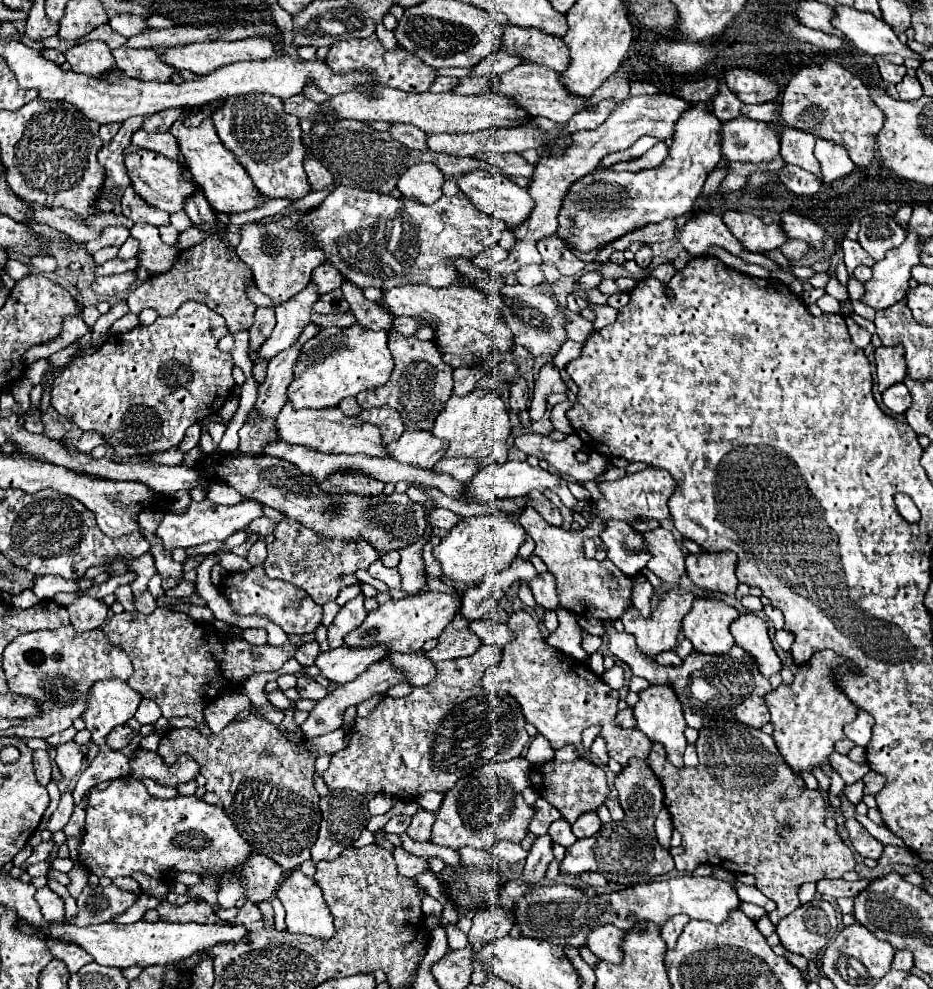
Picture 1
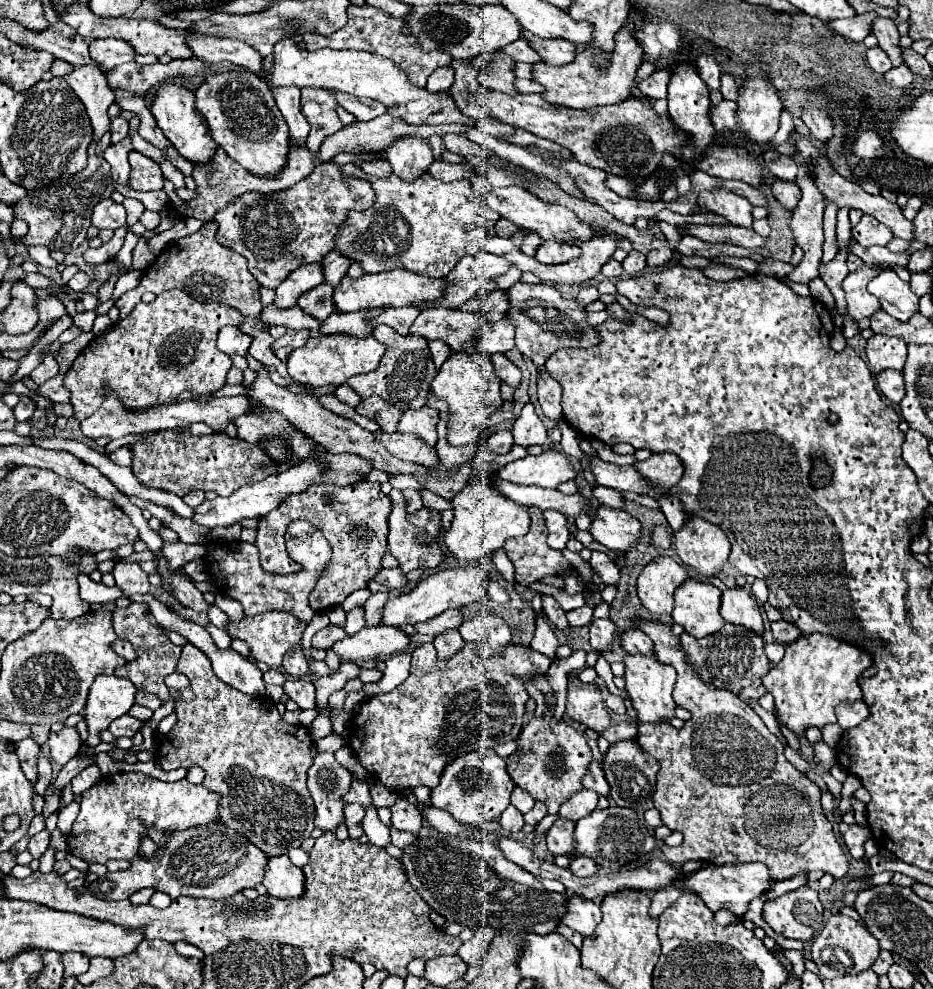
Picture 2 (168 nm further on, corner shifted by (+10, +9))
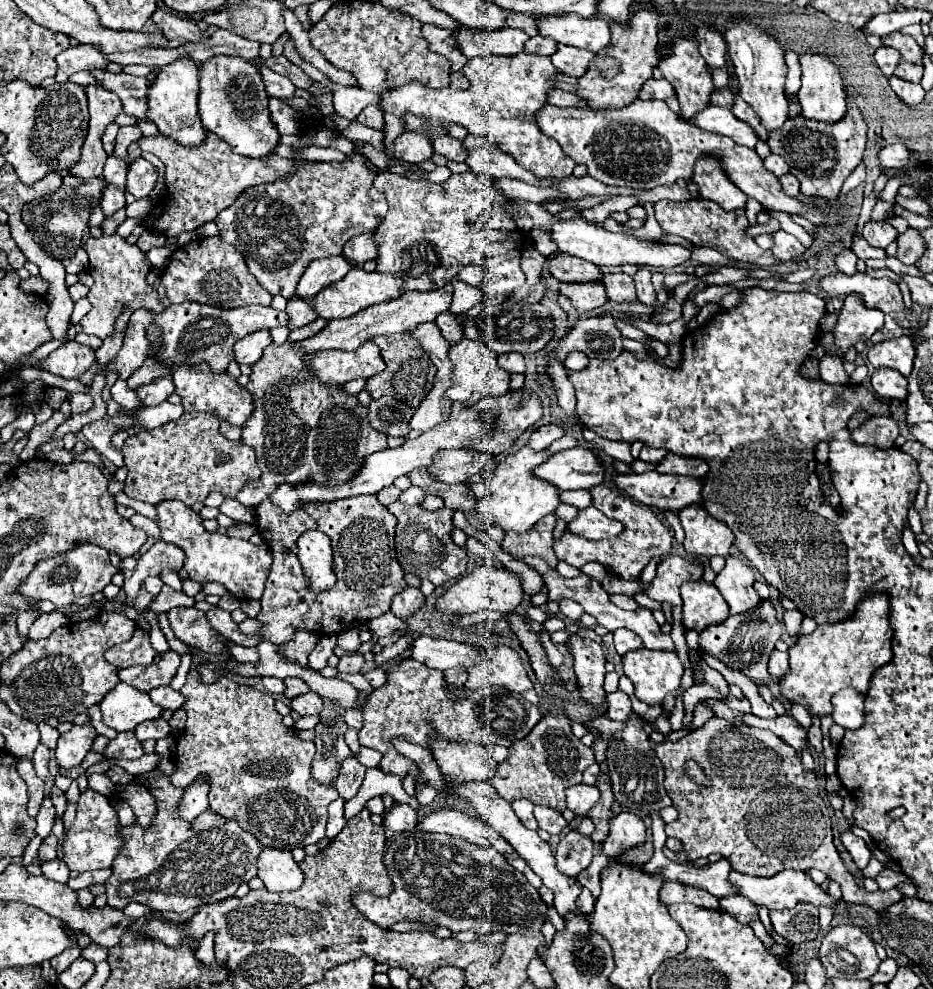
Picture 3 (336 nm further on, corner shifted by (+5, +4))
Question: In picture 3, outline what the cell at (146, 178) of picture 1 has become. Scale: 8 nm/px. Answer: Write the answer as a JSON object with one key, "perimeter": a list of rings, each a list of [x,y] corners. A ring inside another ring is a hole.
{"perimeter":[[[139,158],[129,166],[127,192],[131,192],[135,198],[147,198],[155,188],[155,184],[157,184],[157,168],[151,162]]]}

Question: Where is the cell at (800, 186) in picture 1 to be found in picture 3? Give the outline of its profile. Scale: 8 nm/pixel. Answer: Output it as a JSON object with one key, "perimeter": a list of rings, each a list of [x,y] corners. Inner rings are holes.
{"perimeter":[[[771,154],[771,156],[769,156],[769,158],[765,158],[763,162],[765,162],[765,168],[767,168],[769,172],[773,172],[777,178],[781,178],[783,174],[787,174],[787,172],[789,172],[787,162],[785,162],[781,156],[777,156],[777,154]]]}

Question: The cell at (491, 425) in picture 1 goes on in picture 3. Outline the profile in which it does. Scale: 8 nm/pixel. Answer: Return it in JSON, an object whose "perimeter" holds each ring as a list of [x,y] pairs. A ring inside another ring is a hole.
{"perimeter":[[[461,340],[459,344],[453,344],[449,350],[449,360],[453,362],[453,386],[445,394],[453,402],[471,406],[479,398],[485,398],[485,396],[497,398],[497,396],[509,392],[509,374],[499,368],[497,354],[493,350],[489,350],[489,346],[485,346],[483,342]]]}

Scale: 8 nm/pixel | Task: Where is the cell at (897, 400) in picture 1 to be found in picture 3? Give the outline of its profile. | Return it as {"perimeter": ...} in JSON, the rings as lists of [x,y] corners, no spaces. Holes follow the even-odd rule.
{"perimeter":[[[889,368],[875,370],[871,376],[871,384],[879,398],[887,398],[887,400],[907,398],[907,378],[903,374],[897,374],[897,370],[889,370]]]}

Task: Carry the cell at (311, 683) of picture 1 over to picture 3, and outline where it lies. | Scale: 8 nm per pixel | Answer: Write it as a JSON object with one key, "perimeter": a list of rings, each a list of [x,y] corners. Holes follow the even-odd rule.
{"perimeter":[[[307,692],[291,700],[291,708],[301,716],[313,716],[323,710],[323,698],[317,692]]]}

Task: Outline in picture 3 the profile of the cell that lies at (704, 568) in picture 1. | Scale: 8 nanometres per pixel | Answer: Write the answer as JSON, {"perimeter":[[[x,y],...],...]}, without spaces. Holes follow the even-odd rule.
{"perimeter":[[[691,504],[689,508],[683,508],[679,512],[681,526],[685,530],[685,542],[683,548],[691,558],[711,558],[711,556],[727,556],[729,548],[733,546],[735,536],[731,530],[711,518],[701,504]]]}

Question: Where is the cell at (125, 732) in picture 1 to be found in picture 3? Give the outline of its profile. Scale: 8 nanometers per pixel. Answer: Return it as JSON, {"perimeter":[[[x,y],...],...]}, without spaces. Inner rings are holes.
{"perimeter":[[[157,718],[157,720],[147,720],[147,722],[141,722],[141,724],[133,730],[133,734],[137,736],[139,742],[145,742],[145,740],[149,740],[149,738],[159,740],[159,738],[163,738],[163,736],[169,734],[169,724],[167,724],[165,720],[161,720],[161,718]]]}

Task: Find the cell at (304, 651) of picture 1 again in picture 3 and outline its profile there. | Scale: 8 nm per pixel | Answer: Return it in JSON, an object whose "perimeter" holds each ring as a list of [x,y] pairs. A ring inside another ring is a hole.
{"perimeter":[[[287,678],[285,684],[287,684],[285,698],[295,698],[295,696],[299,696],[299,694],[309,692],[309,686],[305,686],[305,682],[301,682],[301,678]]]}

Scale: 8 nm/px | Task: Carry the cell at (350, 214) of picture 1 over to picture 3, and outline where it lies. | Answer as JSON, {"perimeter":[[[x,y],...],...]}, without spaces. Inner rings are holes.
{"perimeter":[[[379,172],[375,176],[373,186],[385,194],[389,210],[379,228],[373,234],[373,240],[377,242],[377,272],[389,272],[395,276],[401,276],[405,280],[407,290],[437,290],[443,288],[451,278],[465,266],[465,264],[481,264],[485,266],[486,275],[481,284],[484,293],[482,302],[489,306],[501,304],[513,290],[523,286],[525,274],[519,266],[521,250],[523,250],[523,236],[515,234],[515,222],[509,214],[505,214],[499,204],[505,200],[495,188],[493,188],[491,176],[481,176],[473,172],[463,174],[451,174],[449,180],[443,184],[435,184],[431,180],[419,178],[407,178],[393,172]]]}

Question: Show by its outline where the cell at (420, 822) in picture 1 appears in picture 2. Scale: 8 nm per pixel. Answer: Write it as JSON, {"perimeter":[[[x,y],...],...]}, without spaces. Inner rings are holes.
{"perimeter":[[[398,797],[392,805],[392,825],[400,831],[412,831],[418,833],[422,827],[422,815],[420,811],[408,803],[404,797]]]}

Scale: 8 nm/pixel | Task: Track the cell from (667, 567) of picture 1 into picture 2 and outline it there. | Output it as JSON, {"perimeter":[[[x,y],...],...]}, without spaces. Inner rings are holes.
{"perimeter":[[[600,505],[590,519],[590,533],[592,537],[614,551],[630,551],[640,537],[642,525],[638,519],[628,515],[626,511],[610,509]]]}

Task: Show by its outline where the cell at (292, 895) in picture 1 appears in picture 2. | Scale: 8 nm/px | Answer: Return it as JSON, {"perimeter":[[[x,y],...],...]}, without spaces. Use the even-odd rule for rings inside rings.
{"perimeter":[[[288,855],[268,857],[262,885],[274,897],[296,899],[304,893],[304,873],[288,859]]]}

